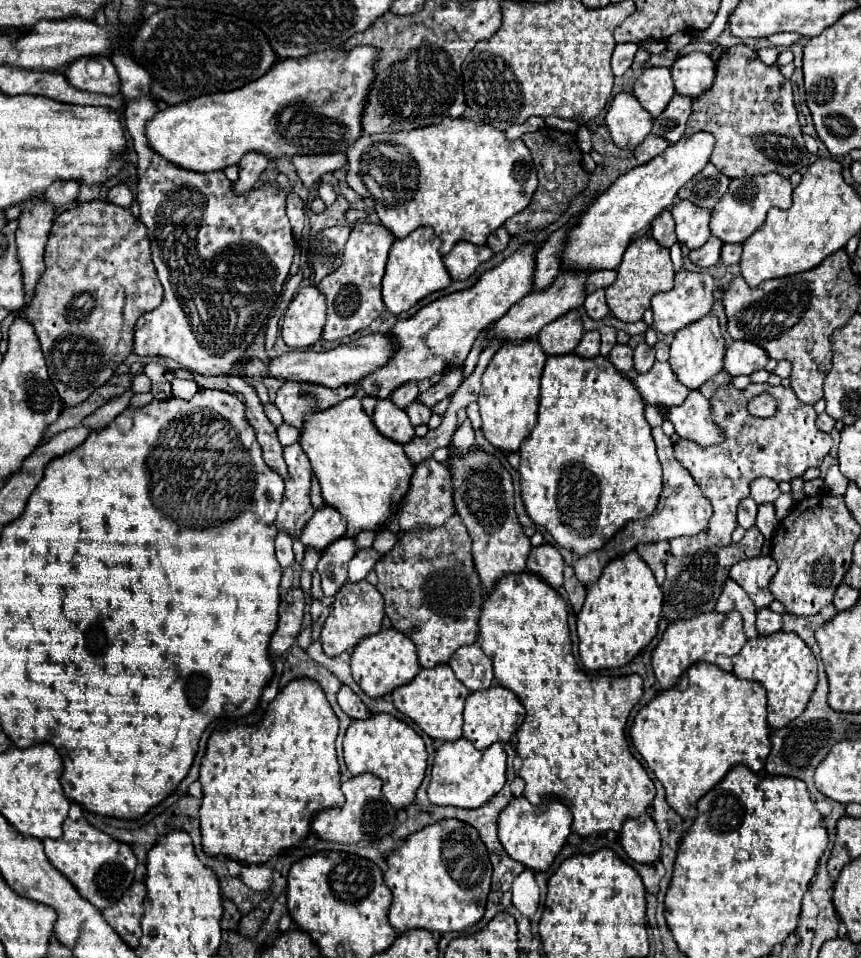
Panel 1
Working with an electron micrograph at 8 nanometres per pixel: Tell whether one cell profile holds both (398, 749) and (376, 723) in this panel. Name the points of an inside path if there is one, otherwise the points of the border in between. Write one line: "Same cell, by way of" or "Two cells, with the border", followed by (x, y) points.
Same cell, by way of (384, 738)

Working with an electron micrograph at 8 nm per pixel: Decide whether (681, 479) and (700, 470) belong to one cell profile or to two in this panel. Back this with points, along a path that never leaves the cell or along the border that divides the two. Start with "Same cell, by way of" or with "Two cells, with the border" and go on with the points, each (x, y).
Two cells, with the border (712, 509), (709, 500), (702, 495), (701, 489), (698, 489), (697, 483), (689, 474), (689, 471), (675, 458), (674, 445)

